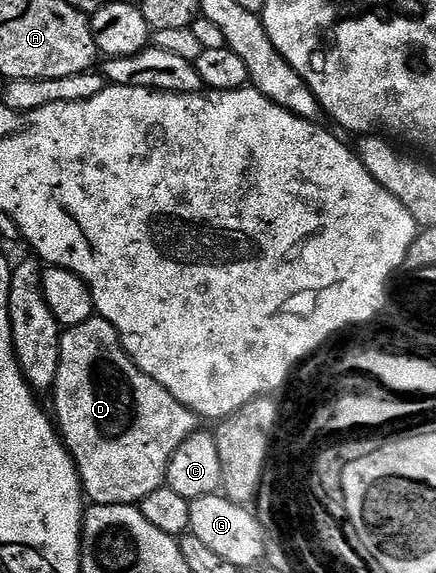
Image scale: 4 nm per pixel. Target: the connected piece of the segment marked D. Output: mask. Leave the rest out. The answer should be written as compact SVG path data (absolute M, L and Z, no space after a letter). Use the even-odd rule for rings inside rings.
M96 315L85 323L70 326L63 333L59 370L53 386L58 428L79 467L86 496L96 505L139 505L153 491L164 488L173 455L201 424L195 412L137 367L122 344L120 333L104 317Z

